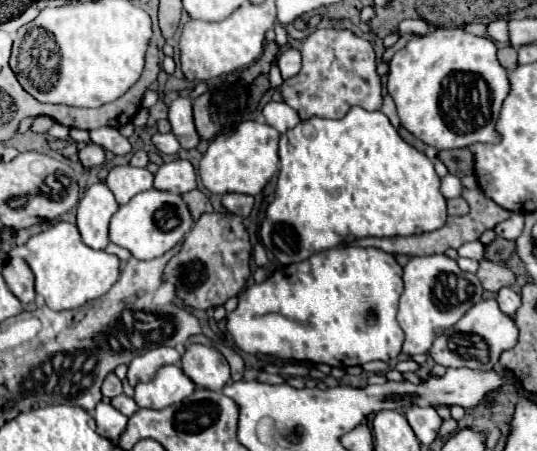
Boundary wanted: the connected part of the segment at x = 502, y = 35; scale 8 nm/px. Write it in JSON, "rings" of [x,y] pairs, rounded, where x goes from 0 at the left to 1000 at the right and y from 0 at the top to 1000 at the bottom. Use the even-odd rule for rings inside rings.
{"rings":[[[929,42],[929,47],[914,47],[907,55],[907,78],[926,91],[926,95],[937,95],[944,100],[948,95],[948,69],[944,69],[944,47],[940,42]]]}

